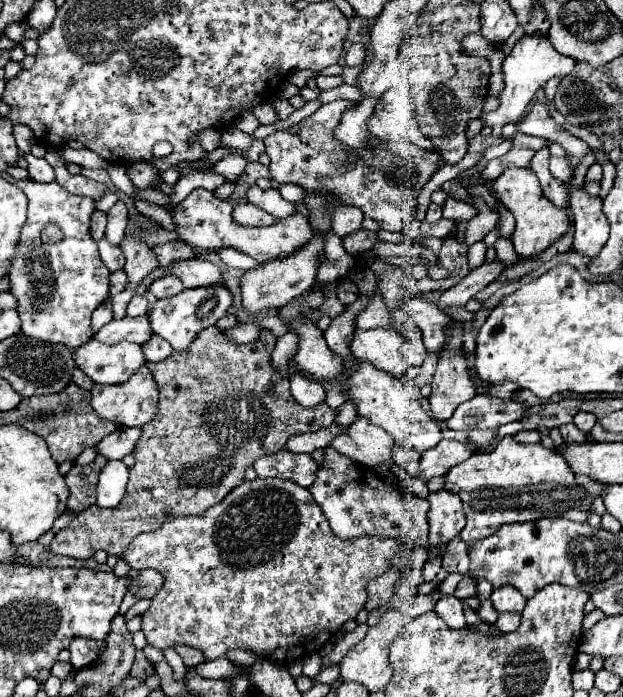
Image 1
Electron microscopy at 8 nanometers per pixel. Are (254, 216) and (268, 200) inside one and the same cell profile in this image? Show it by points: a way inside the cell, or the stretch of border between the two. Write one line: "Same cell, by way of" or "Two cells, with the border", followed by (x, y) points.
Two cells, with the border (248, 202), (273, 215), (277, 220)

